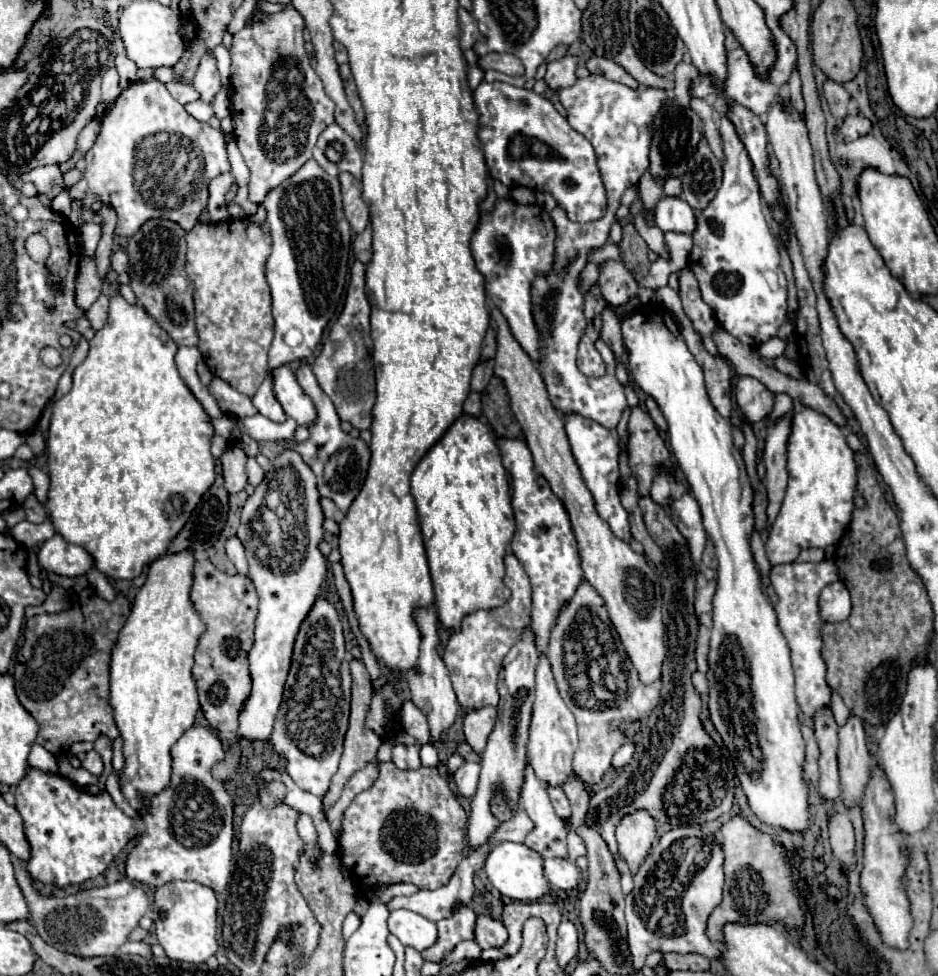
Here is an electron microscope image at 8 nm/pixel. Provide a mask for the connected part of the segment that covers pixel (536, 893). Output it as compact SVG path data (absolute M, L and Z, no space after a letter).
M500 842L496 848L490 850L486 864L484 864L484 872L490 880L490 884L496 890L500 890L502 896L508 896L508 898L520 900L520 902L536 902L550 892L550 884L544 876L542 862L544 862L542 856L536 850L528 848L526 844Z

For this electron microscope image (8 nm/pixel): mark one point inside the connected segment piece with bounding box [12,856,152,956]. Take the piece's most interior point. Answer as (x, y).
(96, 922)

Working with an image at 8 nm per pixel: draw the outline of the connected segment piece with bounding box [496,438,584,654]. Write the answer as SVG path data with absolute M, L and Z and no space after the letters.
M496 438L502 464L512 478L512 508L516 518L516 532L512 538L512 552L524 566L532 584L532 624L534 644L540 654L548 652L548 640L556 616L560 616L564 604L574 596L576 588L584 580L580 566L578 542L562 500L552 492L550 484L534 470L534 460L524 438Z

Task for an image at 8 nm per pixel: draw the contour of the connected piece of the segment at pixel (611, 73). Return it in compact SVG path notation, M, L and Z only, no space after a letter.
M592 56L586 64L586 68L592 72L592 74L600 74L600 76L606 76L614 82L620 82L628 88L638 88L640 84L622 68L618 66L614 60L608 60L608 58L600 58L600 56Z

